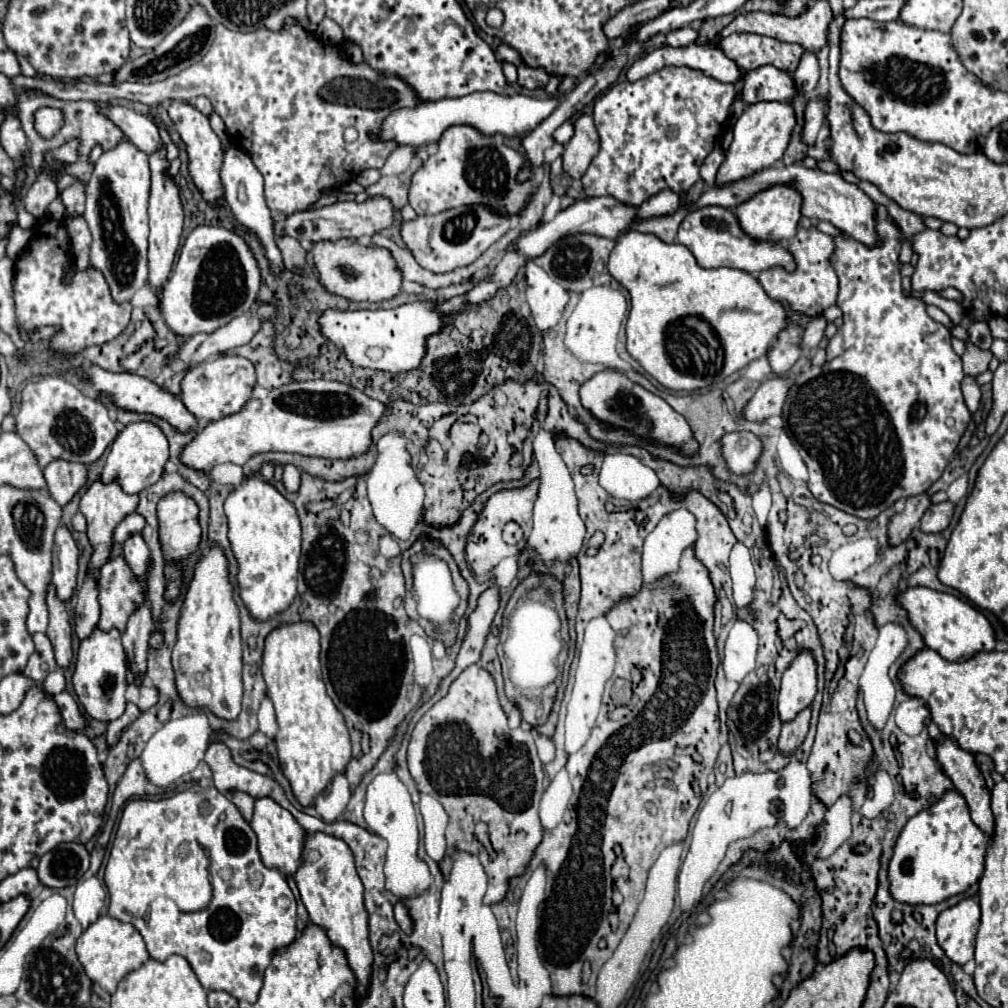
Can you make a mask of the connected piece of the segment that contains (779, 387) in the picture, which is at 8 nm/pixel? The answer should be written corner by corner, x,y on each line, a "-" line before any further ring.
773,377
755,391
751,401
743,407
743,419
747,421
765,421
771,415
781,415
781,407
785,403
789,391
789,381
781,377

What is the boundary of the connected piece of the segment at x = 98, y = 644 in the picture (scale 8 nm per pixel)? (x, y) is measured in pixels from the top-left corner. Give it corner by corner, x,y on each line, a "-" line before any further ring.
99,627
81,641
77,651
77,663
73,673
73,687
85,713
97,721
113,721
125,711
125,651
121,645
121,633
117,629
101,631

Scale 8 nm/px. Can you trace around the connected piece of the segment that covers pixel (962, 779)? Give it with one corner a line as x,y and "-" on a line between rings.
943,737
935,743
937,761
943,767
943,773
953,781
955,789
965,797
971,819
979,829
983,829
987,835
991,835
993,829
993,811
991,811
991,795
985,787
983,775
979,767
975,765
975,757
961,749
959,743
951,737

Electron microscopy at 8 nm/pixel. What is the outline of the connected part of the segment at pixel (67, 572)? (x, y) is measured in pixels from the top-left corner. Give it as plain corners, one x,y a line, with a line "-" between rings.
59,527
55,533
55,549
53,549
53,585
57,599
69,601
75,593
77,583
77,545
67,531
67,527

